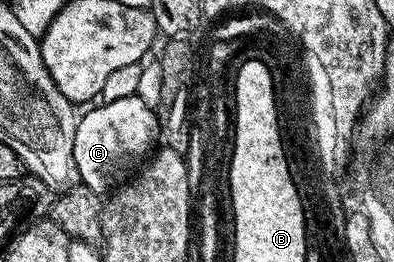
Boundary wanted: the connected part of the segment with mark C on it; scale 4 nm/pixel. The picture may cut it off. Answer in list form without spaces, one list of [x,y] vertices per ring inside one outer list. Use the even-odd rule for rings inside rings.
[[[138,94],[94,106],[89,108],[91,111],[86,116],[83,114],[79,118],[72,153],[76,157],[81,186],[106,193],[111,190],[110,183],[119,182],[118,174],[121,171],[128,170],[141,155],[151,154],[155,146],[154,139],[156,143],[159,138],[160,128],[155,108],[146,105]]]

